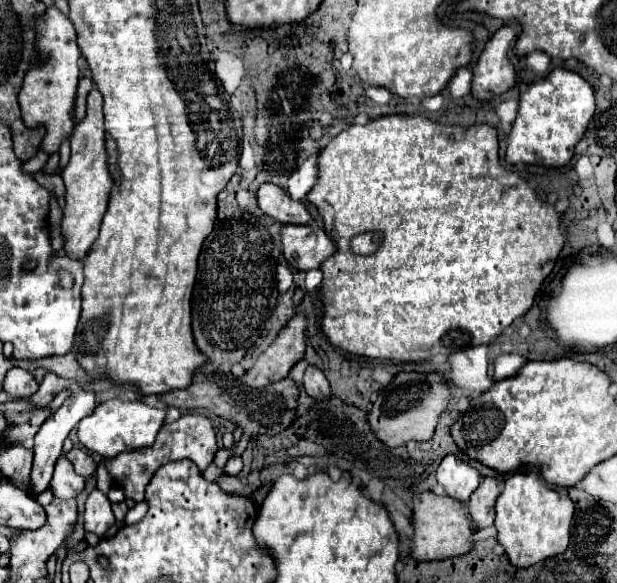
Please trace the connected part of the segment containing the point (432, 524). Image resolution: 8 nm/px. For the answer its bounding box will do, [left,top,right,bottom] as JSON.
[413,492,475,560]

